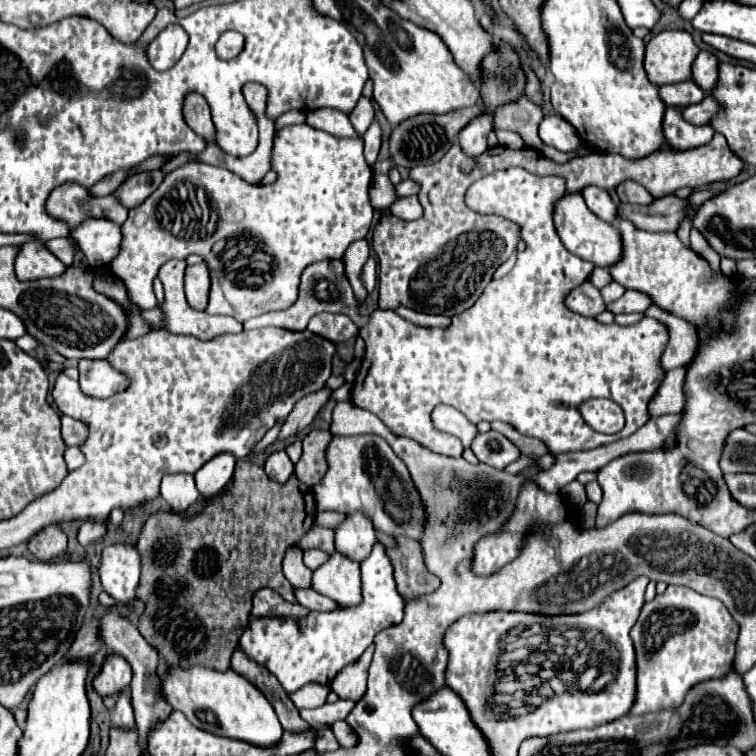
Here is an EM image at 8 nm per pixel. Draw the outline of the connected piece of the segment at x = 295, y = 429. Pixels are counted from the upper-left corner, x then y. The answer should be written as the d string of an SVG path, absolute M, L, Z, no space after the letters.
M323 387L321 391L317 391L313 395L305 395L305 399L301 399L301 403L297 403L297 407L289 413L277 439L283 441L283 439L289 439L293 435L299 435L315 419L319 409L327 403L329 395L331 395L331 391L327 387Z

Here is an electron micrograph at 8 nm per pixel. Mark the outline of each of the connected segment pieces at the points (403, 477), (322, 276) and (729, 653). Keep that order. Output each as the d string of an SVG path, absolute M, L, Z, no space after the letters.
M335 435L327 449L327 461L329 461L327 475L323 477L321 483L317 483L313 487L317 512L339 511L345 515L365 513L373 521L375 529L379 529L391 537L409 537L413 541L421 541L421 535L425 531L425 507L421 503L421 495L409 475L409 469L393 453L393 449L389 447L389 443L385 439L375 437L375 435L359 435L359 437Z
M325 259L325 261L317 261L311 263L309 267L305 267L305 271L301 273L301 283L299 283L299 297L297 301L285 309L285 311L271 311L271 313L263 313L259 317L253 317L249 321L245 321L245 329L259 329L259 327L283 327L289 331L305 331L307 323L313 315L317 313L345 313L349 315L355 323L359 323L359 315L357 315L357 301L355 295L351 291L351 285L345 277L345 265L339 259Z
M669 585L663 595L643 605L631 629L637 657L637 695L629 715L647 715L665 709L675 711L685 703L691 687L729 675L733 671L737 637L737 621L721 601L687 587Z

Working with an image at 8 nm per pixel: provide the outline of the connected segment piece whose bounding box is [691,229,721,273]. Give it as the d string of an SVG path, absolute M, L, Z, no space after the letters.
M691 229L691 249L693 249L695 253L699 253L703 259L707 259L709 265L713 267L713 271L721 273L717 251L713 251L713 247L709 247L709 243L705 243L705 237L703 237L697 229Z

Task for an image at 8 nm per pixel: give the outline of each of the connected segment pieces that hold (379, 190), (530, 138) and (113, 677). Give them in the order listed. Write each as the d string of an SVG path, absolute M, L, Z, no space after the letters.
M377 175L373 177L373 185L371 185L371 203L375 209L381 207L391 207L391 203L397 199L397 193L393 191L393 183L389 181L387 175Z
M525 95L517 101L505 103L503 107L497 107L493 113L493 129L511 129L521 133L527 147L541 149L543 141L537 135L537 127L543 119L543 111L539 105L531 103Z
M113 653L103 663L101 675L93 681L93 687L101 697L109 697L109 695L115 697L117 691L127 691L129 689L129 683L133 679L131 673L133 671L131 671L129 663L121 655Z

